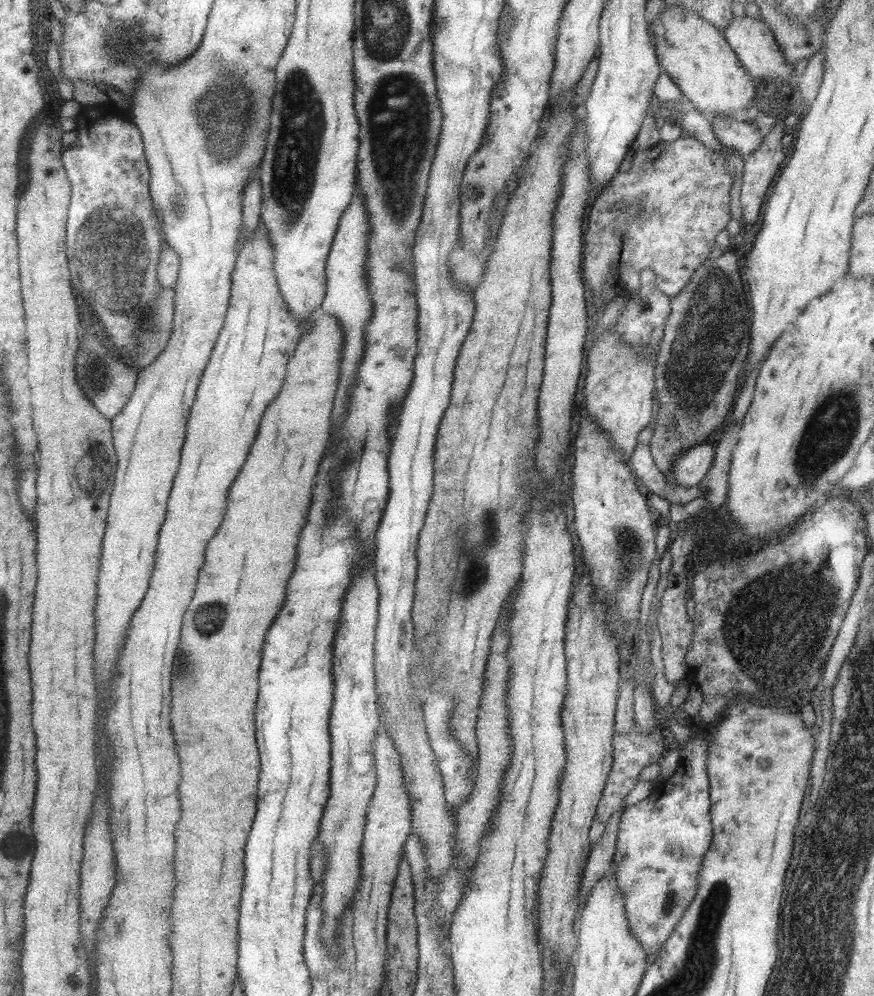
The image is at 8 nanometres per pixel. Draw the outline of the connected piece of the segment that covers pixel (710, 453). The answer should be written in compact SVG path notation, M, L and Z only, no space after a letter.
M701 443L678 457L670 468L677 485L690 488L702 482L714 464L715 448L713 444Z

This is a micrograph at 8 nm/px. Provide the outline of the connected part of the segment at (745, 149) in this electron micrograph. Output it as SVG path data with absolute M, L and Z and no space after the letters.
M710 116L710 123L714 129L714 135L728 149L734 148L748 156L756 150L764 140L763 129L758 129L750 120L738 122L733 116Z

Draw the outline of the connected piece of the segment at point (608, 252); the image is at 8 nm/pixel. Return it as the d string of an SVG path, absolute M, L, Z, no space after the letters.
M684 135L678 140L668 143L666 141L660 140L655 145L652 145L651 148L646 148L643 150L638 149L636 146L636 153L634 159L632 160L632 167L626 172L618 172L614 174L612 182L602 190L590 208L588 208L588 232L583 236L585 244L583 245L583 276L586 276L592 292L594 292L594 306L596 306L596 312L598 315L603 314L605 311L604 306L606 306L606 301L604 301L604 296L602 295L602 286L604 282L610 282L610 280L618 281L620 279L620 267L623 265L630 266L632 270L640 273L646 267L650 270L654 270L656 274L656 280L658 282L658 288L660 292L664 292L666 296L675 297L678 296L678 293L690 282L694 270L708 259L708 254L712 249L717 245L716 237L722 229L726 228L726 225L731 220L731 208L730 208L730 188L734 184L734 177L728 173L728 167L726 167L726 156L725 154L717 153L712 151L709 148L706 148L696 138L689 135Z

